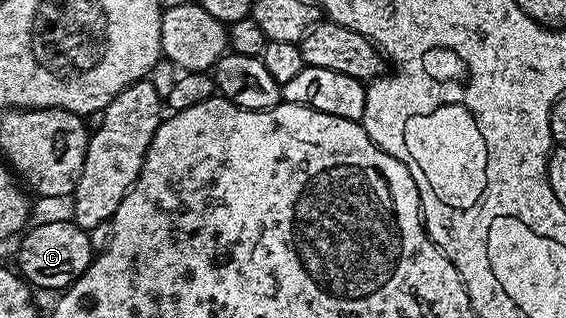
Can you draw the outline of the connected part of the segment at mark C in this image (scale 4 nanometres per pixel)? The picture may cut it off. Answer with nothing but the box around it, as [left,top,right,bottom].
[16,219,95,291]

